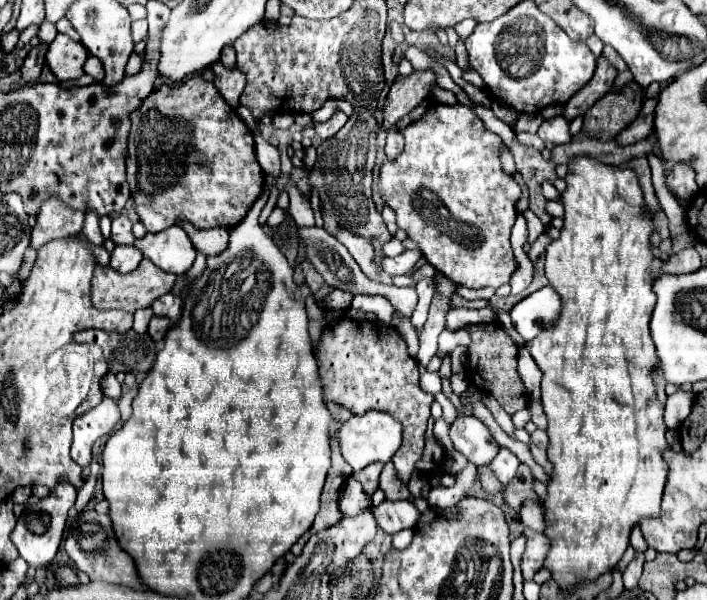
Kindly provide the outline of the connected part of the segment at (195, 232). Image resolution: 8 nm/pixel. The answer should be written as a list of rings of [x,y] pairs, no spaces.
[[[180,223],[180,227],[184,227],[184,231],[188,233],[188,237],[194,243],[194,249],[206,257],[214,257],[220,255],[229,242],[229,230],[224,227],[216,227],[216,229],[194,229],[188,223]]]

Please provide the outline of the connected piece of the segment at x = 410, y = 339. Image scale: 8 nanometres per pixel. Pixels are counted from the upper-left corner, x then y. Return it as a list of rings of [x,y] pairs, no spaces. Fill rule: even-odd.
[[[402,319],[396,329],[398,329],[398,333],[402,333],[404,341],[408,343],[408,353],[410,353],[410,357],[416,357],[416,353],[418,353],[418,335],[416,335],[416,329],[414,329],[414,325],[410,323],[410,319]]]

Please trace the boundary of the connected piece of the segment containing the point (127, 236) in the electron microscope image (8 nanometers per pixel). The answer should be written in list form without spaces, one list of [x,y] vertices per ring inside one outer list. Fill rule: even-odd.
[[[118,215],[112,219],[112,233],[110,239],[116,245],[132,245],[134,235],[132,235],[132,221],[126,215]]]

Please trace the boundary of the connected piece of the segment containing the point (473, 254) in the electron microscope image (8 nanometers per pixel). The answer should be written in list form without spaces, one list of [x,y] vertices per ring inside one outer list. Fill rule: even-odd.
[[[432,103],[418,121],[410,123],[400,133],[404,135],[404,151],[396,159],[384,159],[382,161],[382,165],[380,165],[380,183],[378,183],[378,189],[380,189],[380,195],[382,195],[384,203],[390,209],[394,209],[394,213],[396,213],[398,227],[404,229],[408,233],[408,237],[420,247],[420,251],[428,259],[428,263],[436,271],[440,271],[444,277],[448,277],[452,283],[464,285],[464,287],[470,287],[470,289],[480,289],[480,287],[494,287],[494,289],[498,289],[500,285],[508,283],[510,275],[516,269],[516,259],[514,259],[514,253],[512,253],[512,247],[510,247],[510,229],[512,229],[512,225],[516,221],[516,207],[514,205],[520,199],[522,191],[520,191],[518,183],[514,181],[514,177],[510,177],[508,173],[504,173],[502,167],[500,167],[498,149],[500,149],[502,139],[498,135],[490,133],[468,105],[460,105],[460,103],[456,103],[456,105]]]

